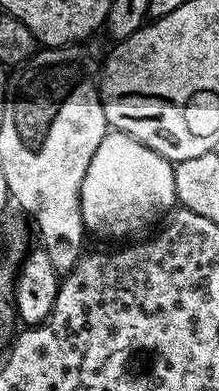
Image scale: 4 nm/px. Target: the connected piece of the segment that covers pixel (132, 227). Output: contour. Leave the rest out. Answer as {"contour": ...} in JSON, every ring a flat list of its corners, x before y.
{"contour":[[106,133,103,144,95,148,95,156,87,168,81,189,81,211,86,231,97,238,125,238,121,240,137,240,148,235,178,205,173,167,174,163,159,156,159,152,151,152,151,148,139,140,126,134]]}

